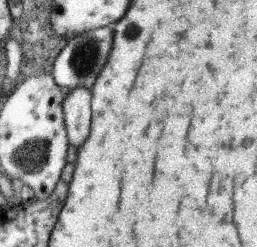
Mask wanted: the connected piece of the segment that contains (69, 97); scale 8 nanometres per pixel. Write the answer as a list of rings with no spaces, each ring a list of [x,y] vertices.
[[[84,86],[66,91],[62,117],[69,144],[78,148],[88,137],[91,122],[91,93]]]

